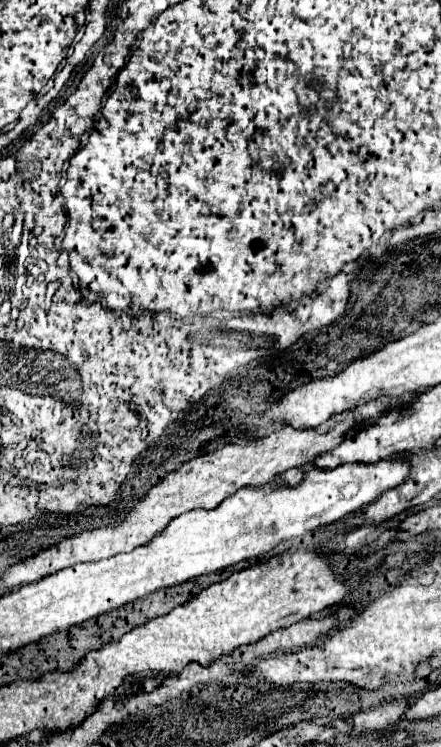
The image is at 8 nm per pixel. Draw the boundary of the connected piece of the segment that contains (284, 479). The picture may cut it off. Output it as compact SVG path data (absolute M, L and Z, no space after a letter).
M288 469L288 471L278 475L276 483L280 483L280 485L298 485L298 481L302 481L302 477L304 477L302 469Z

